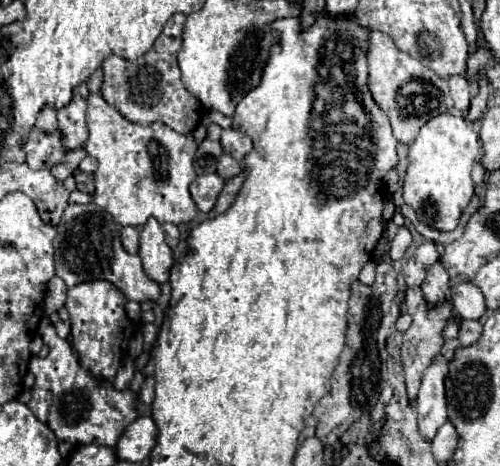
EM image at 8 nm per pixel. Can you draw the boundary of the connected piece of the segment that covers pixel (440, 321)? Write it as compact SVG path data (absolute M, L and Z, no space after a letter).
M419 287L407 289L407 297L405 297L405 305L407 305L407 313L413 317L411 327L403 333L403 345L401 345L401 363L403 363L403 373L405 373L405 387L407 387L407 397L409 401L417 399L417 391L421 385L421 377L423 371L433 363L433 359L439 355L439 349L443 345L443 337L441 331L447 325L447 319L453 315L453 307L449 301L441 303L441 307L435 309L427 309L427 303L423 299L423 293Z

